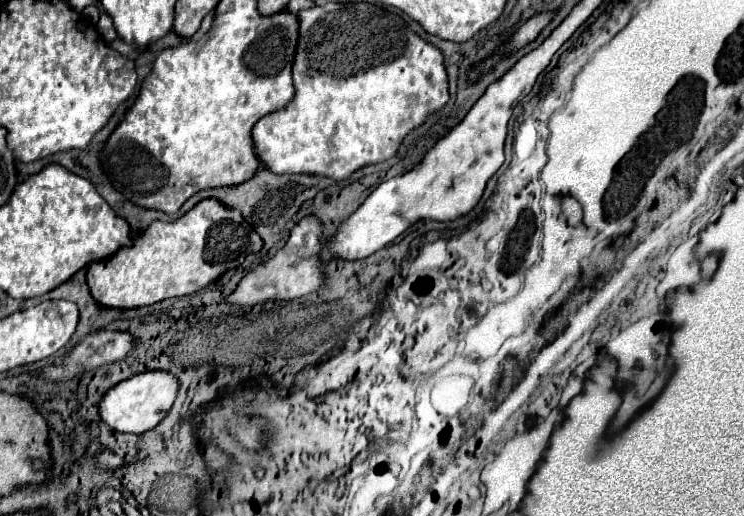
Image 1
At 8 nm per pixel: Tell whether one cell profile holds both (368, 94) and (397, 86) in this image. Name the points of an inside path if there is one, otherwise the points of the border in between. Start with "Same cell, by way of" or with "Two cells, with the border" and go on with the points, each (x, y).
Same cell, by way of (383, 88)

